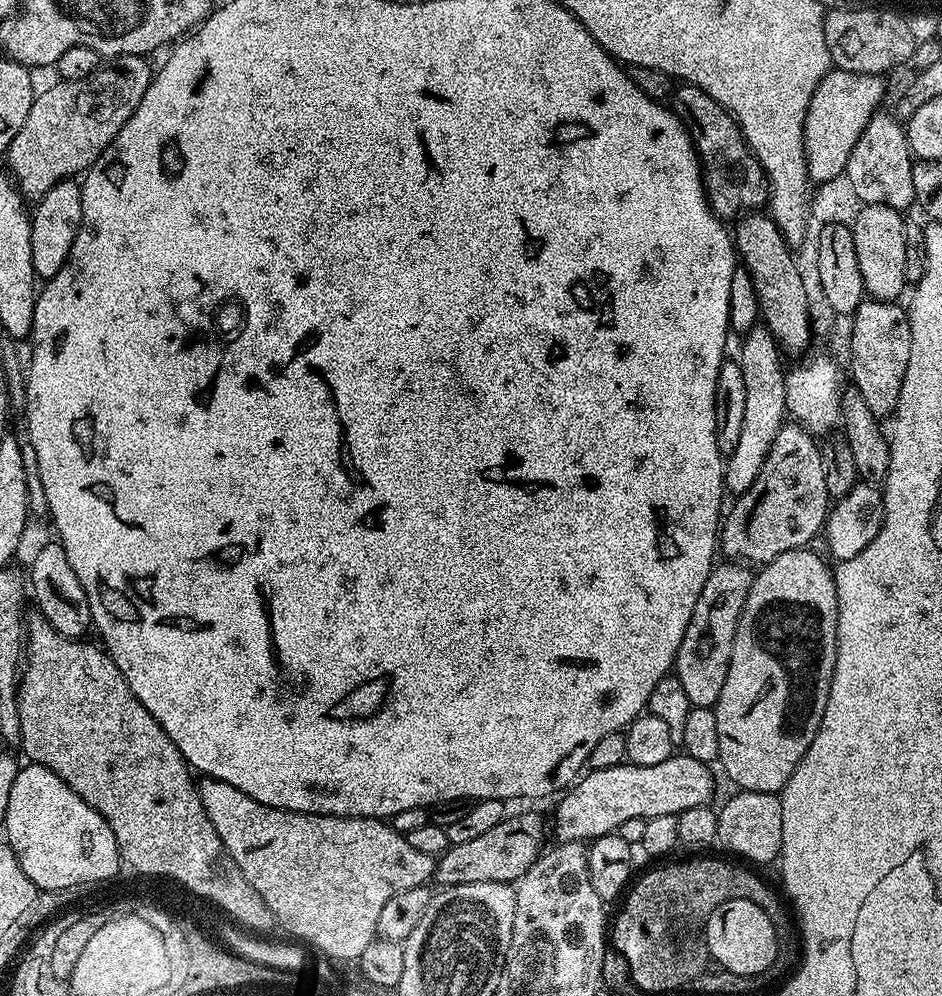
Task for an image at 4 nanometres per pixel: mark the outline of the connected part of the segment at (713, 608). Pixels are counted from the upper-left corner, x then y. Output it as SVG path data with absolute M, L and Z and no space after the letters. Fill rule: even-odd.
M740 562L723 563L713 567L710 578L706 580L702 593L699 594L698 603L691 614L690 625L684 631L682 645L679 646L674 665L674 675L685 687L686 698L696 708L712 708L716 705L726 680L737 622L752 589L754 574L747 565Z

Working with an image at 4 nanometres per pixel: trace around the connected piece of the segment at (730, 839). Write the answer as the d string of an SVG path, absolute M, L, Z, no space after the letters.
M745 792L735 793L724 805L719 805L718 834L716 839L719 847L733 852L733 857L747 862L749 865L768 864L777 859L782 846L782 802L775 792Z

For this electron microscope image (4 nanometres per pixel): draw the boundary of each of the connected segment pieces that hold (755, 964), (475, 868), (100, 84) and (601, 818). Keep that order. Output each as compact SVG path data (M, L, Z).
M734 900L722 902L704 927L704 941L708 943L708 954L721 969L734 974L758 976L767 973L776 960L779 950L778 933L767 914L754 902Z
M536 812L508 816L493 829L471 841L453 844L437 859L435 881L441 887L470 885L471 882L515 883L541 855L544 820Z
M113 56L107 62L101 63L100 67L94 70L94 74L86 74L86 78L78 78L77 80L57 79L55 81L56 84L50 85L41 96L39 93L39 95L33 99L32 105L30 106L30 114L26 114L26 122L22 122L22 130L18 130L18 134L14 134L14 138L10 142L6 153L9 168L7 171L10 173L11 179L14 181L16 187L19 188L21 196L32 202L39 200L41 196L46 194L46 190L53 188L59 180L76 178L87 172L95 160L101 159L101 157L107 153L104 152L107 148L109 151L109 149L115 145L117 134L122 130L122 126L126 126L130 114L134 114L134 110L138 110L138 102L142 102L142 94L146 94L146 90L152 81L154 68L153 65L148 65L148 62L143 56Z
M673 754L666 762L658 762L658 766L638 766L625 762L606 770L594 768L585 771L575 785L559 797L555 839L560 842L591 842L600 836L613 835L622 822L630 818L648 821L658 815L677 817L694 806L708 804L716 788L711 770L707 763L685 754Z

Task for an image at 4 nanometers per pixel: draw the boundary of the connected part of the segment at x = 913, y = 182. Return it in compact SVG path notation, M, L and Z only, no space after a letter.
M877 111L866 122L862 138L850 150L847 174L861 205L877 204L907 210L916 204L918 177L914 167L912 149L908 147L908 134L905 125L897 120L891 111Z

